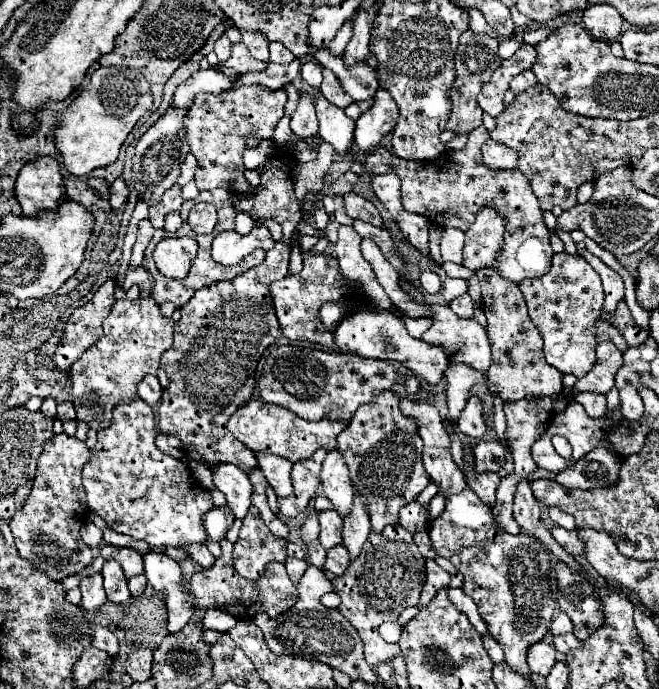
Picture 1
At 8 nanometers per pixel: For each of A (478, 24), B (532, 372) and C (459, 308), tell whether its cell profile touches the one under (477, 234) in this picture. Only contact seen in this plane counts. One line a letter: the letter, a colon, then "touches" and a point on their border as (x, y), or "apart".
A: apart
B: touches (483, 268)
C: apart

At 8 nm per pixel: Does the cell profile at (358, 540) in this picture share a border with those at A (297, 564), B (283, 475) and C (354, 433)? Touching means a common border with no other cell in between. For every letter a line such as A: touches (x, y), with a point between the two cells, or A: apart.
A: apart
B: apart
C: touches (366, 510)

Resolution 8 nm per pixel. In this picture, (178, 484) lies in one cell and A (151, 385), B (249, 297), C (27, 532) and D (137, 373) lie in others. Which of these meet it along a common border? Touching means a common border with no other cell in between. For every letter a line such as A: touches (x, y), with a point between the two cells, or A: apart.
A: touches (145, 401)
B: touches (156, 424)
C: touches (82, 482)
D: touches (112, 410)

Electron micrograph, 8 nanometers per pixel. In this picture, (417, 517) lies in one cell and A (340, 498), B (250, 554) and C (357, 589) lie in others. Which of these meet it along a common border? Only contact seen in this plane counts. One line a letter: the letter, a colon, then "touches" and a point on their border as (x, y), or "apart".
A: apart
B: apart
C: touches (405, 527)

